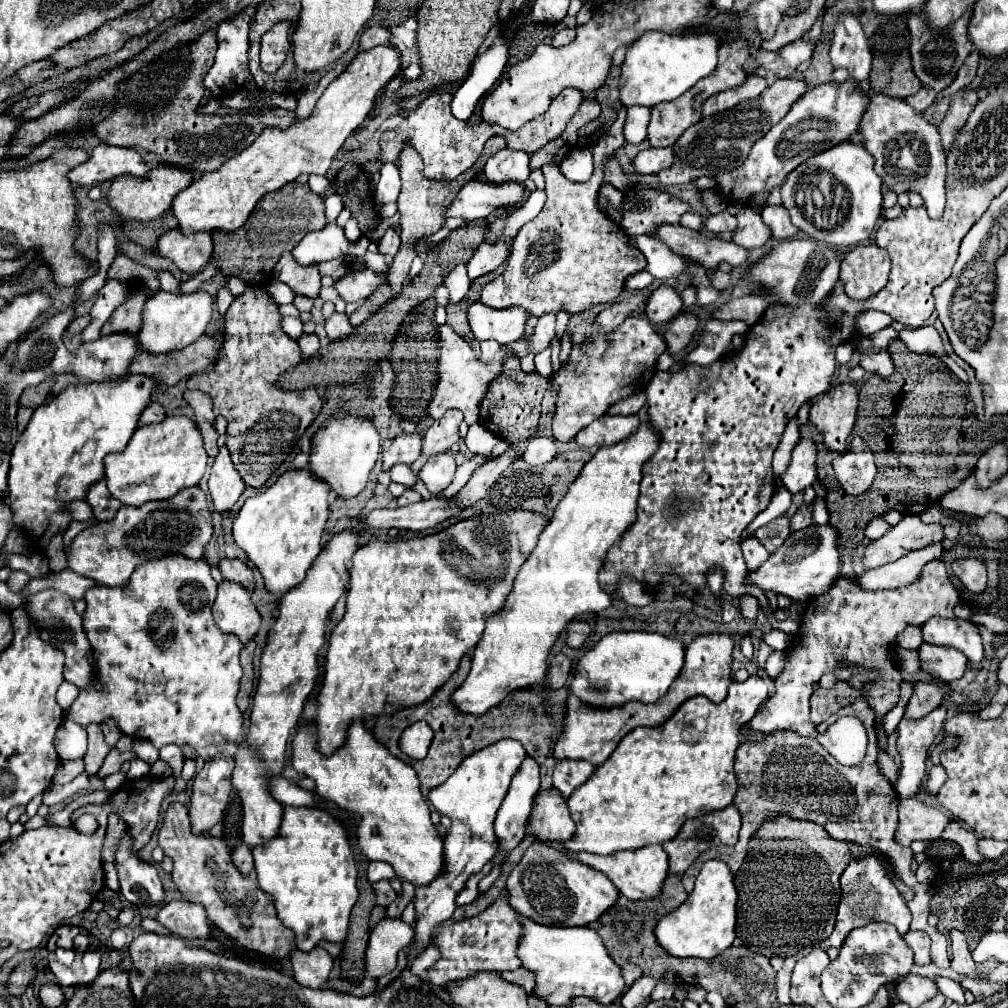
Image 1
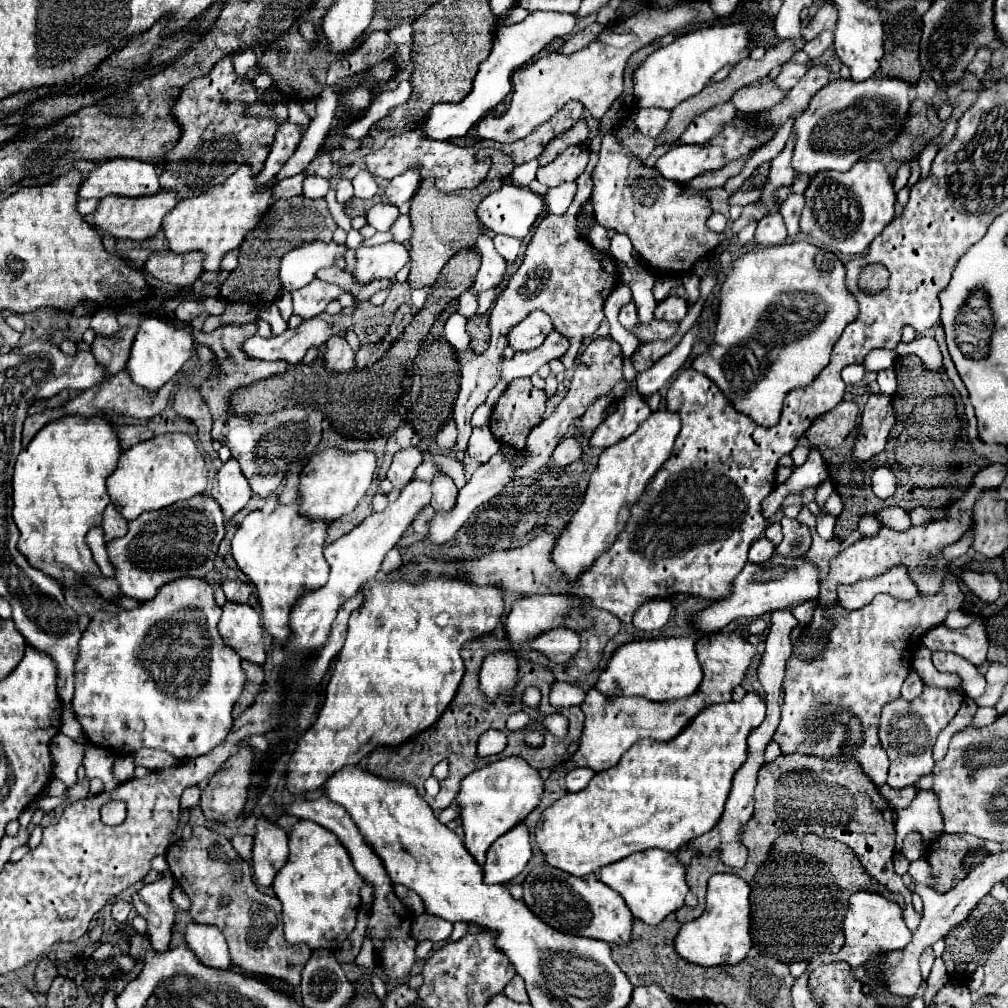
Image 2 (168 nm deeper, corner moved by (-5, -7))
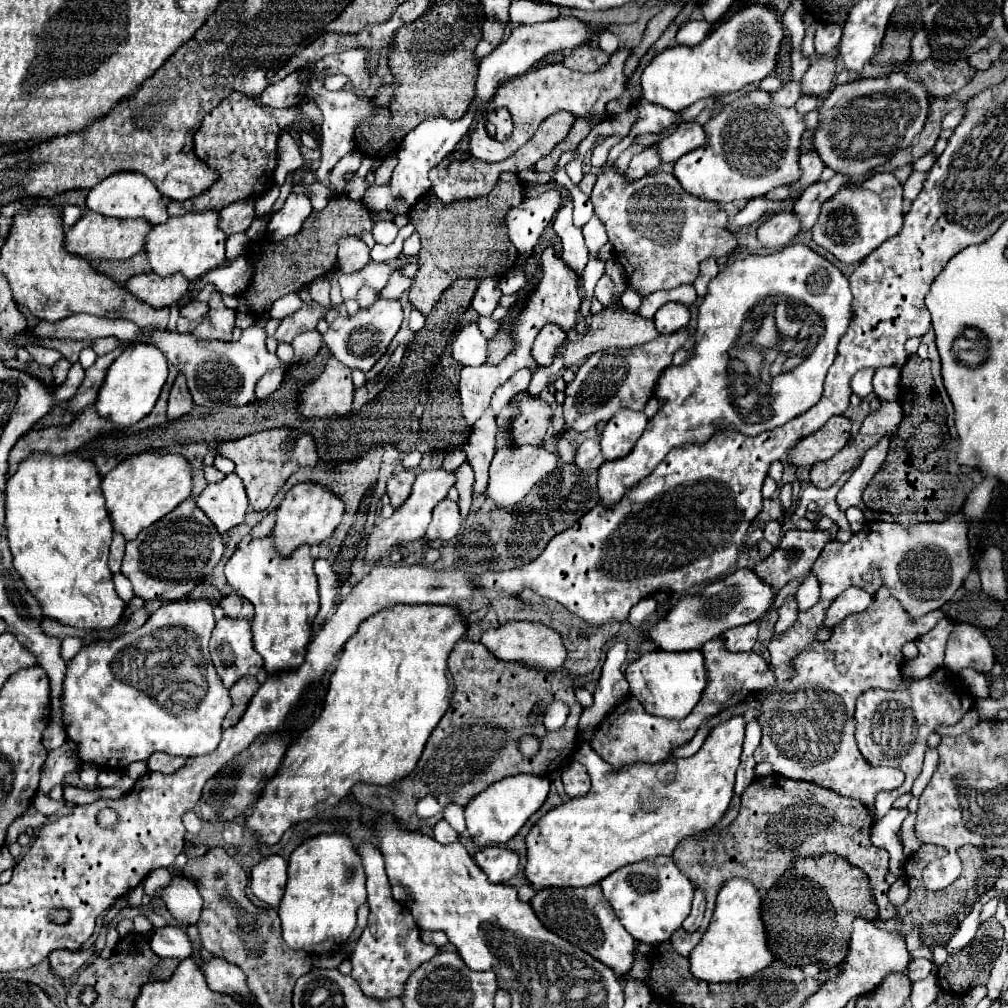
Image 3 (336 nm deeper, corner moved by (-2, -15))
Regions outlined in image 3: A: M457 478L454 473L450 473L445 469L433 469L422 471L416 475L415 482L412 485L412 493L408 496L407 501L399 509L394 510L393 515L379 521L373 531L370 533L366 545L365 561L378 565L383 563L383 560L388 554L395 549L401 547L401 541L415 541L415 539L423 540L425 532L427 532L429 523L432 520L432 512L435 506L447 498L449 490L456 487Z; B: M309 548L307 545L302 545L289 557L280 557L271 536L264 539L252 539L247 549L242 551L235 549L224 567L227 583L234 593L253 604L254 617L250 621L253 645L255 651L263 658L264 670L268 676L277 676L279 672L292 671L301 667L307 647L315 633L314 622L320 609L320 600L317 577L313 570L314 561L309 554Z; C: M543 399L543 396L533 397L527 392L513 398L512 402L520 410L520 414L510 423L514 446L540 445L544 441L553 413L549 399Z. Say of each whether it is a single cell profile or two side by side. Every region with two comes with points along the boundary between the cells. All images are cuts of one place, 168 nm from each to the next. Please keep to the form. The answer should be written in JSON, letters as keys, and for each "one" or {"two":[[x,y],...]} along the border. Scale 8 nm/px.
{"A":"one","B":"one","C":"one"}

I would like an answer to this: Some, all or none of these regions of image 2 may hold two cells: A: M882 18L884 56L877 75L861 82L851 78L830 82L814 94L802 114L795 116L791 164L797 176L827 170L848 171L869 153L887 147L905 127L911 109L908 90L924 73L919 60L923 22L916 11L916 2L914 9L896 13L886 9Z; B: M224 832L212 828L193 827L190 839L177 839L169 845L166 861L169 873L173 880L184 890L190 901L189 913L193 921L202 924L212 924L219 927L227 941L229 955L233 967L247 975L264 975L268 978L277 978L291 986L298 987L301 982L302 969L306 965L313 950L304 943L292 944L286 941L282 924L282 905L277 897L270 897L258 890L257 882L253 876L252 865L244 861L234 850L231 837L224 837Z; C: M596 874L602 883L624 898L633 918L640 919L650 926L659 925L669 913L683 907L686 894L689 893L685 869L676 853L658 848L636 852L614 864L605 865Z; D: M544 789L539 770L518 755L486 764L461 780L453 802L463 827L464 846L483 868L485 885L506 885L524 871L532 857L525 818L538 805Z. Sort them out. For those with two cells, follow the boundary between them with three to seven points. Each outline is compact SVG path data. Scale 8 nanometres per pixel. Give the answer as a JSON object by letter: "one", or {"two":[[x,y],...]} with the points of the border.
{"A":{"two":[[878,73],[884,76],[899,78],[911,85]]},"B":"one","C":"one","D":{"two":[[524,820],[521,820],[504,832],[487,849],[483,868]]}}

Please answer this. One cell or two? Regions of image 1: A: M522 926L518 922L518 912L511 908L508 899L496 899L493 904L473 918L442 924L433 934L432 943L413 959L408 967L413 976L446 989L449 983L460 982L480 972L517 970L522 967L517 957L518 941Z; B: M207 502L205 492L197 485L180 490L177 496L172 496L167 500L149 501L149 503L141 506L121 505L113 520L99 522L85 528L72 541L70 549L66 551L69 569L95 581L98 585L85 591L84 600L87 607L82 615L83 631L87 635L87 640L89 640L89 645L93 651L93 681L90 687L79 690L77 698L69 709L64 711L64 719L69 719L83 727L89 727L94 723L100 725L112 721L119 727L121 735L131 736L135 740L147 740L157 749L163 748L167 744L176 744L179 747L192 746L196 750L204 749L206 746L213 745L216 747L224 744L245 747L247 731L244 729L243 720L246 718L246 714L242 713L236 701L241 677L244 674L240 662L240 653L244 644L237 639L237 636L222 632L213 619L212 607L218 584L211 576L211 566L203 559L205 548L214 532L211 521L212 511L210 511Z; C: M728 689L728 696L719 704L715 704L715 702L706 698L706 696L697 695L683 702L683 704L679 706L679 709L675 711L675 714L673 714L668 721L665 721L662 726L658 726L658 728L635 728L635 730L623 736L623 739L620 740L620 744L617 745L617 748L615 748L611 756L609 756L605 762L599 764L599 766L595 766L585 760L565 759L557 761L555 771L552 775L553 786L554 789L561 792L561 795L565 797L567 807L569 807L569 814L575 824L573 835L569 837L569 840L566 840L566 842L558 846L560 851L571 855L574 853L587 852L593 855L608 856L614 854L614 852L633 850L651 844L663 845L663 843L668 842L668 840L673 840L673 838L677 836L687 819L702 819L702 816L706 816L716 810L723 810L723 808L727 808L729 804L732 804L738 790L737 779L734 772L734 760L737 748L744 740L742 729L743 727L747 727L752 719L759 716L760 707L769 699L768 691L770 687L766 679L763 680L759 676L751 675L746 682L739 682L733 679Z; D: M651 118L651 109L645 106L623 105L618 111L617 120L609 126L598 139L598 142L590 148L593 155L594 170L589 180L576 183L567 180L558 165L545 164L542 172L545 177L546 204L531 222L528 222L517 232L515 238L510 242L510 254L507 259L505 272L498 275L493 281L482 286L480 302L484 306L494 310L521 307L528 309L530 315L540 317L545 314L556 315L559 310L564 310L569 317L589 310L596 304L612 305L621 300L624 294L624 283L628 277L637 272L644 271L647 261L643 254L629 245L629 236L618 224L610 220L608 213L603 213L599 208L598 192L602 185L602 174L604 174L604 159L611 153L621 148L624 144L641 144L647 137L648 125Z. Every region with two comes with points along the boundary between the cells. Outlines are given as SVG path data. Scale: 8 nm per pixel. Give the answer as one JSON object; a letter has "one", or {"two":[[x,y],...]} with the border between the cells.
{"A":{"two":[[430,944],[437,949],[438,954],[437,958],[423,974],[423,977]]},"B":{"two":[[202,559],[190,559],[177,554],[163,555],[143,562],[122,585],[98,585]]},"C":{"two":[[595,766],[590,776],[565,798]]},"D":{"two":[[627,107],[623,124],[623,135],[626,142]]}}

